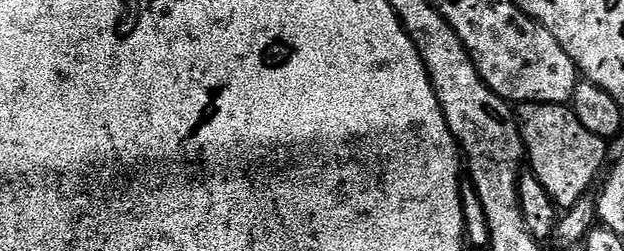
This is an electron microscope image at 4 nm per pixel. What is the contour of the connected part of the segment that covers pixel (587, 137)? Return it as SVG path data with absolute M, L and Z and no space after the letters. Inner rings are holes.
M523 104L516 115L529 171L559 209L571 208L585 192L591 191L590 183L606 160L607 141L584 130L576 114L564 104Z

